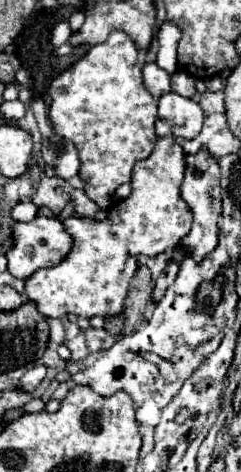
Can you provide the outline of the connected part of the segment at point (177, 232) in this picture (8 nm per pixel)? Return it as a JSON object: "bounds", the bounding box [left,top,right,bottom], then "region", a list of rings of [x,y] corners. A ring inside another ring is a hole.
{"bounds":[26,138,192,318],"region":[[[158,138],[154,152],[146,160],[134,164],[132,194],[126,200],[118,200],[108,210],[106,222],[90,218],[64,220],[64,228],[74,240],[70,252],[60,264],[38,270],[26,280],[26,294],[36,302],[42,316],[62,318],[66,314],[76,314],[84,318],[110,318],[120,314],[128,284],[136,272],[136,256],[158,256],[160,252],[172,250],[192,228],[190,206],[180,194],[184,168],[186,154],[176,138]]]}

